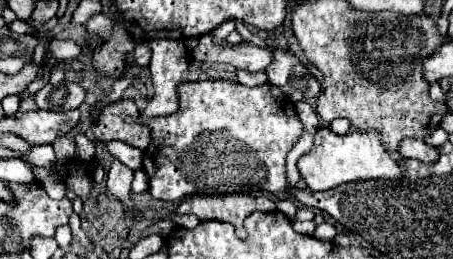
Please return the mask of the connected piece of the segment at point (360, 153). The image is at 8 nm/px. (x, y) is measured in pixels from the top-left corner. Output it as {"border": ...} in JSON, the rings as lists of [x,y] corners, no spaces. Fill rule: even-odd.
{"border":[[[321,125],[315,133],[313,147],[297,161],[297,169],[311,191],[327,191],[357,179],[395,179],[399,177],[399,165],[389,157],[379,141],[377,131],[353,131],[345,135],[333,133],[327,125]]]}

